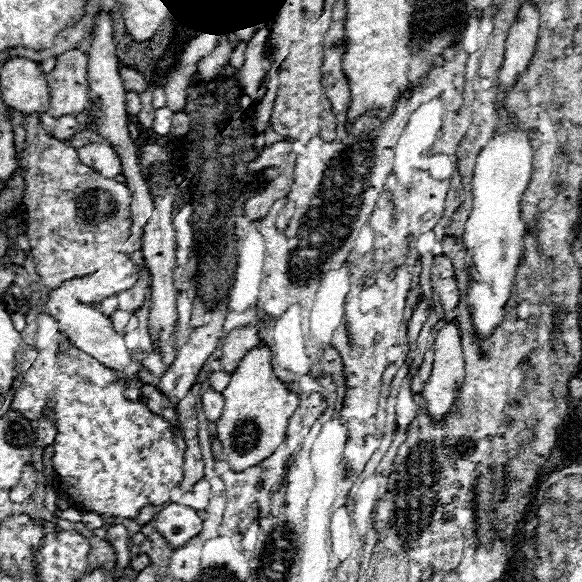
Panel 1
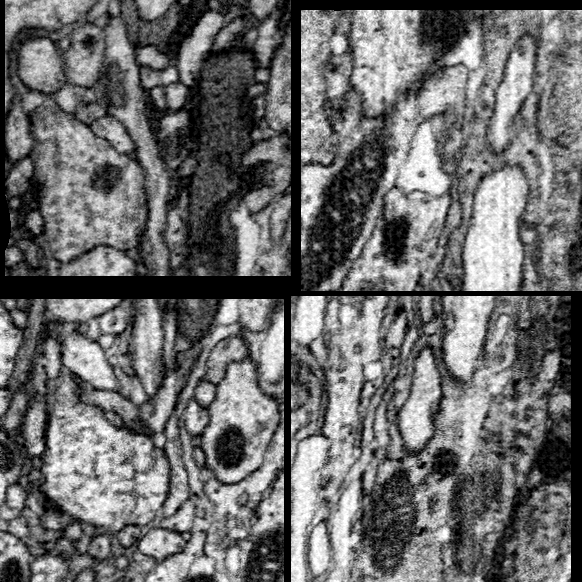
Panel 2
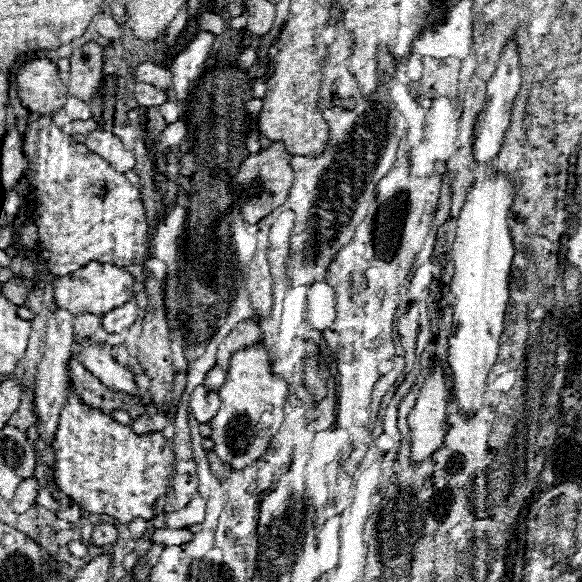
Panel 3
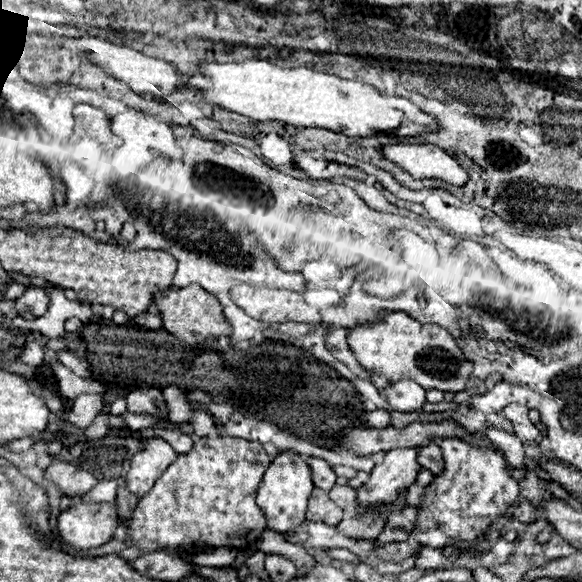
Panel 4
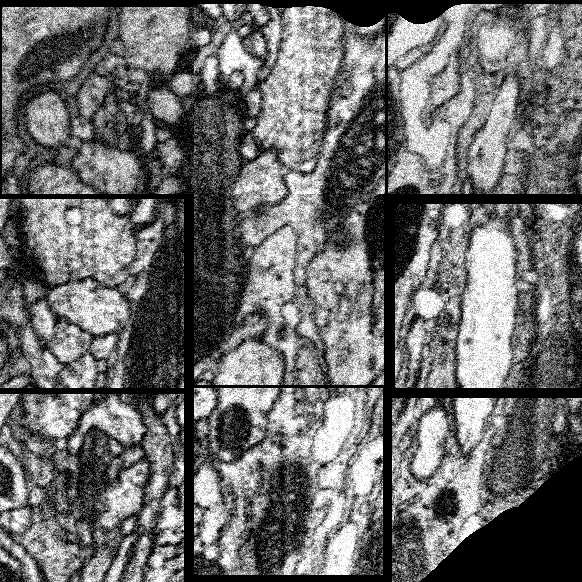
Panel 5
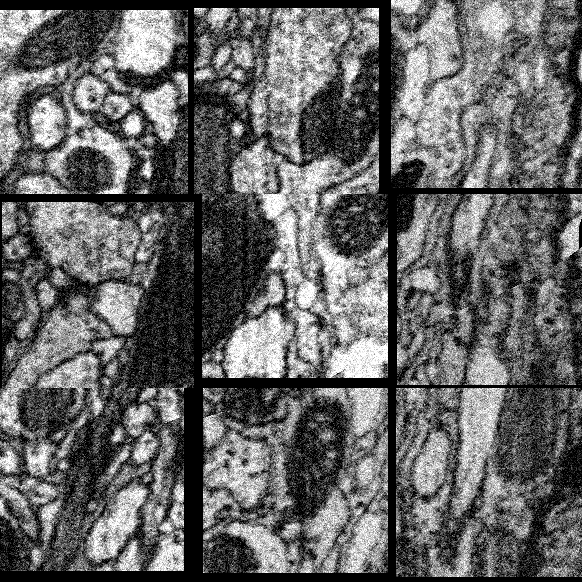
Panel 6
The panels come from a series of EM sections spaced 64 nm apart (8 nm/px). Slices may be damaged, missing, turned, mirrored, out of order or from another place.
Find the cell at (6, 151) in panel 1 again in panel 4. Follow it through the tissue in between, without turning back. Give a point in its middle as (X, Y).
(160, 564)

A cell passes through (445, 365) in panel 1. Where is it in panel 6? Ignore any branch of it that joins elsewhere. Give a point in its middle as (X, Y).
(432, 468)

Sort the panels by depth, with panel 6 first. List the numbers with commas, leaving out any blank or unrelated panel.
6, 5, 4, 3, 2, 1

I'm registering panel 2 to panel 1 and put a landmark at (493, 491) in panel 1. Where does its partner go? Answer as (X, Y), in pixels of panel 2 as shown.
(473, 506)

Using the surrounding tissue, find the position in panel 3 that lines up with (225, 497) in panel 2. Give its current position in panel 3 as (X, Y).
(233, 490)

